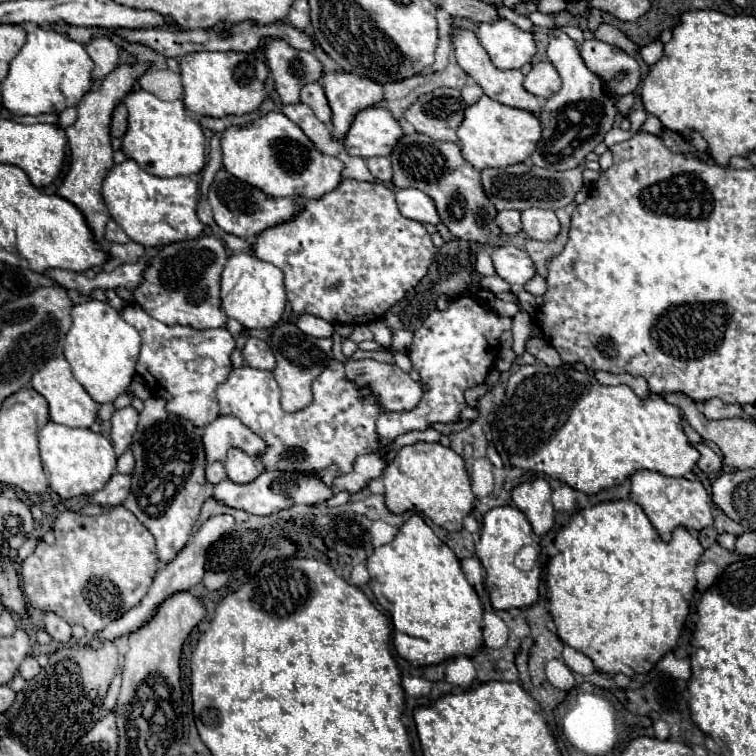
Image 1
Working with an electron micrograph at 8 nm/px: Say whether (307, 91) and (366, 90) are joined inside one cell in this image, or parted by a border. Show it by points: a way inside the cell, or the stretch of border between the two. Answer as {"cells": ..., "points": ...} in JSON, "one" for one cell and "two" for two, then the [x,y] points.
{"cells":"two","points":[[321,81],[325,90],[325,95],[327,96],[329,105],[332,109],[331,123]]}

